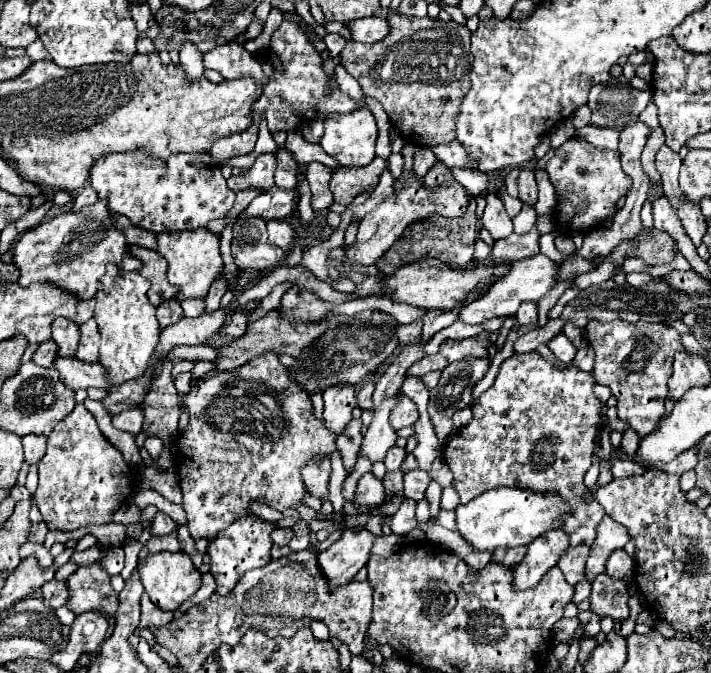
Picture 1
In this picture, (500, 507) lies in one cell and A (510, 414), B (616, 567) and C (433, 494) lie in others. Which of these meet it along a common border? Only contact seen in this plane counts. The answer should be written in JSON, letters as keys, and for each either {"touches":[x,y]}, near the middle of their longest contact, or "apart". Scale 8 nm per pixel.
{"A":{"touches":[526,489]},"B":"apart","C":"apart"}

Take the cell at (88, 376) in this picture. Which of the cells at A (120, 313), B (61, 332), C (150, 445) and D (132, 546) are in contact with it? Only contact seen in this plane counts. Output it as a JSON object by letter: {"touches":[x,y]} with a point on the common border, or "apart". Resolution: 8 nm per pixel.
{"A":{"touches":[105,373]},"B":{"touches":[65,356]},"C":"apart","D":"apart"}

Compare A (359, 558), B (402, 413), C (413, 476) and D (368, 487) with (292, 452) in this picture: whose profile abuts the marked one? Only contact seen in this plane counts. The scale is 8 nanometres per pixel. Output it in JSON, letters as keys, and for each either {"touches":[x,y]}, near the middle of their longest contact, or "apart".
{"A":"apart","B":"apart","C":"apart","D":"apart"}

